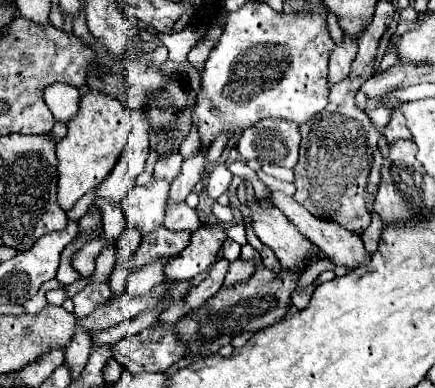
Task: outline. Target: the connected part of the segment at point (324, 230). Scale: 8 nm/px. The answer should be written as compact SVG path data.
M272 191L270 193L270 197L268 197L268 201L274 205L274 207L278 207L296 227L298 227L298 231L306 237L306 239L310 239L326 257L330 257L336 265L346 265L346 267L350 267L350 269L354 269L354 267L358 267L358 265L362 265L364 261L368 261L368 251L364 249L364 245L362 245L362 239L356 235L356 233L352 233L352 231L346 231L344 227L340 227L338 223L334 223L334 221L326 221L326 219L322 219L322 217L314 217L310 211L306 211L292 195L286 195L286 193L282 193L282 191Z

